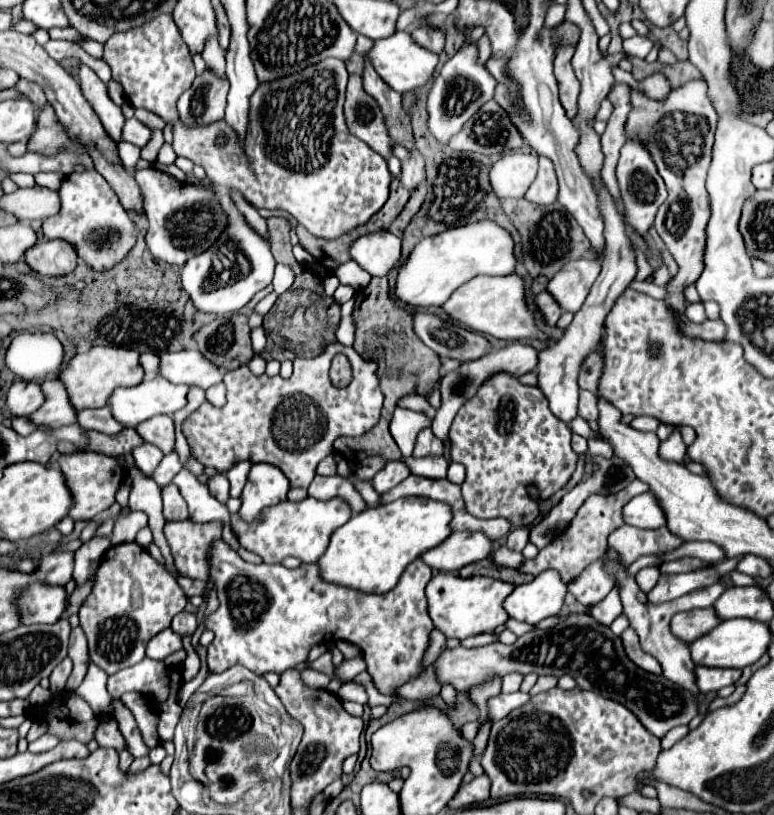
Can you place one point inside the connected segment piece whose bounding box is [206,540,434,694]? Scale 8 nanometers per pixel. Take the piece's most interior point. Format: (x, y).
(269, 617)

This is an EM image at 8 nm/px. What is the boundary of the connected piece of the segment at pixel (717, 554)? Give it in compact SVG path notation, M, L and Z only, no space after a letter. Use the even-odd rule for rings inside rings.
M686 542L682 548L664 553L661 557L661 563L686 556L694 556L704 562L720 562L720 560L724 560L724 550L712 542Z

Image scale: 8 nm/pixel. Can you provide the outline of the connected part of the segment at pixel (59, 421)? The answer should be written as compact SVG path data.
M42 380L42 392L44 392L44 404L34 412L28 414L28 420L40 428L60 428L76 422L76 410L72 410L72 404L68 402L64 386L56 380Z

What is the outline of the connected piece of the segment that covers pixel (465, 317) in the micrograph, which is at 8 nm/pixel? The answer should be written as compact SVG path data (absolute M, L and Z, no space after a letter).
M516 274L476 276L466 284L462 284L460 288L456 288L452 296L442 304L442 308L448 316L452 316L462 326L468 326L486 336L494 336L502 340L518 340L518 336L548 340L548 336L536 328L534 316L528 312L528 306L524 302L524 280Z

